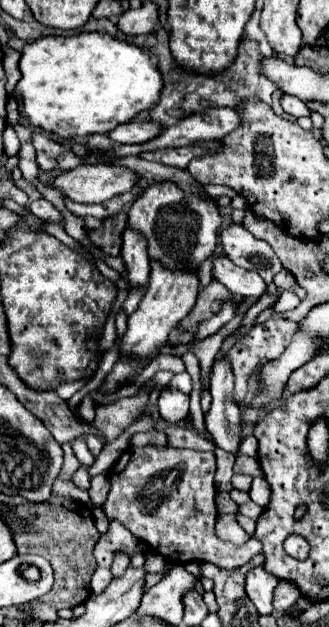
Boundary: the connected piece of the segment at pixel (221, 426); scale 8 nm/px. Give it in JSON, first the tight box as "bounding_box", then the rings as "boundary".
{"bounding_box":[206,358,242,456],"boundary":[[[222,358],[212,366],[212,406],[206,414],[206,430],[216,446],[236,456],[242,440],[242,418],[240,408],[232,404],[232,390],[234,374],[228,360]]]}

